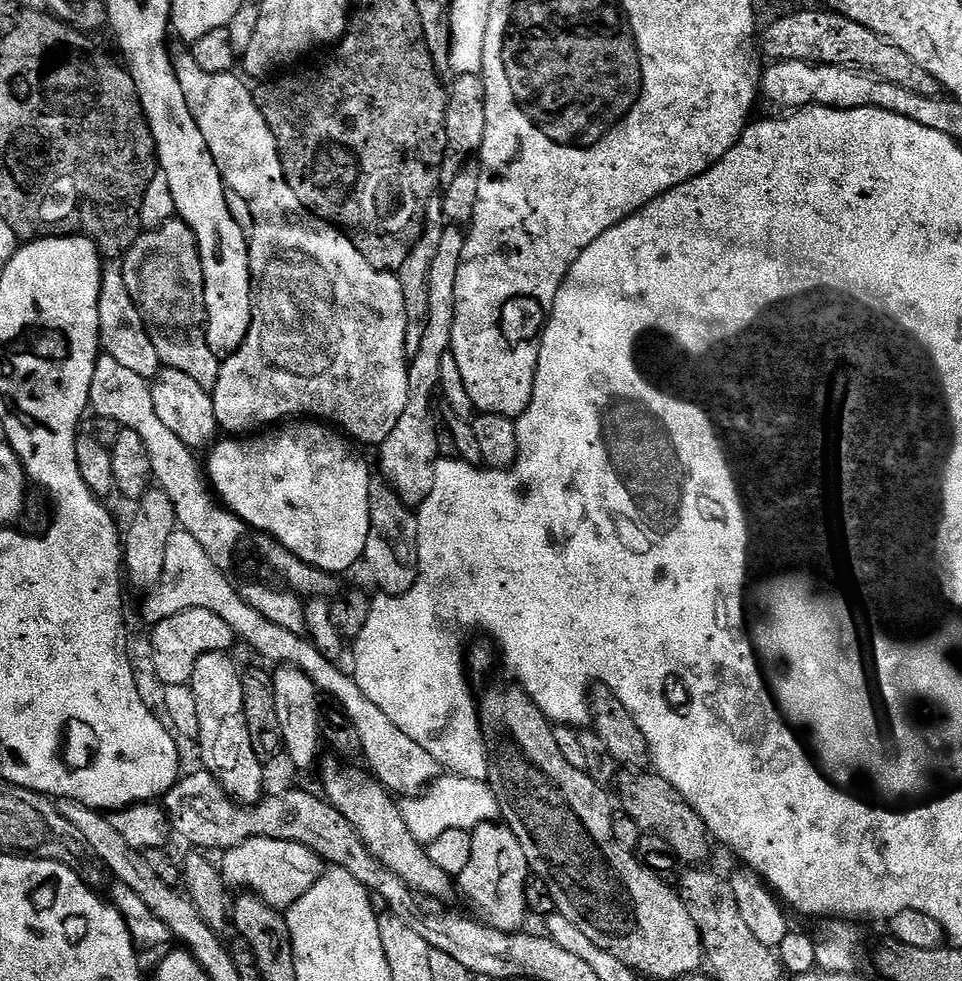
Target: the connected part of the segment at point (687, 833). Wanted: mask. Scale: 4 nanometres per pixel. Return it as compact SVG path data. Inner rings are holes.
M628 770L619 777L620 800L618 796L619 807L638 826L649 836L657 836L666 842L670 842L673 852L676 853L676 859L684 866L700 866L705 863L704 859L708 856L708 840L710 833L706 822L690 806L670 782L663 780L655 771L652 770Z

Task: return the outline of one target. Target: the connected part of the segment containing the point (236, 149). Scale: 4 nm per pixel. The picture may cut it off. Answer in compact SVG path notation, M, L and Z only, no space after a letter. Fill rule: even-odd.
M187 47L175 49L172 65L178 74L178 83L182 85L182 94L186 94L186 106L190 106L190 114L194 114L194 122L198 122L198 130L202 130L202 138L206 138L206 146L218 166L220 177L224 179L225 189L238 194L241 198L246 198L246 206L250 206L250 214L254 218L254 226L248 242L250 274L252 275L252 321L248 337L244 339L242 346L233 356L227 357L221 363L216 385L210 389L217 425L223 431L225 428L228 431L225 433L228 434L252 434L257 430L264 430L269 426L291 421L288 420L291 416L300 416L296 418L315 418L317 421L335 426L345 437L351 438L357 445L379 446L384 444L386 438L390 438L390 430L394 430L394 426L398 426L398 418L402 418L402 410L406 410L410 394L410 382L408 381L410 356L406 352L406 300L402 294L399 275L380 272L374 266L370 266L370 262L366 262L366 258L362 258L362 254L356 249L354 242L347 234L329 224L328 221L320 219L319 216L312 215L301 206L297 196L294 195L294 190L290 190L290 186L286 182L280 155L274 142L274 134L270 134L270 126L266 126L266 118L262 118L262 114L258 110L253 89L251 87L248 89L243 84L245 81L239 75L236 77L236 74L232 72L206 74L206 70L202 70L202 66L198 66L198 62L194 62L191 51Z

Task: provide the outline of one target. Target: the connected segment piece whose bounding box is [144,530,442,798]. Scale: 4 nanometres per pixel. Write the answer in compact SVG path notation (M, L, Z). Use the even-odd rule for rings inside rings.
M178 530L170 538L166 546L166 566L162 570L162 578L156 587L147 593L148 601L144 604L144 620L148 626L155 626L166 618L174 618L174 614L182 614L186 610L201 608L210 610L222 618L241 641L245 640L254 651L268 660L273 660L273 665L297 668L308 675L320 689L325 697L333 696L345 716L352 720L354 730L358 730L360 750L363 759L368 759L367 767L371 775L383 784L389 792L400 798L419 796L424 789L441 775L440 763L414 738L406 738L366 694L356 685L355 679L348 676L340 669L339 663L327 660L311 640L298 634L290 634L290 630L282 630L282 626L274 626L262 614L251 608L240 596L240 588L232 585L227 580L225 569L216 565L202 550L202 546L190 533Z

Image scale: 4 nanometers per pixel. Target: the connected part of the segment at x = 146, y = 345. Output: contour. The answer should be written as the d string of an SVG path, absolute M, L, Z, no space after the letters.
M116 266L105 271L100 287L100 347L103 355L114 358L114 362L126 366L133 374L149 382L155 381L162 371L158 350L154 350L154 342L142 322L140 307L134 298L130 298L124 273Z

